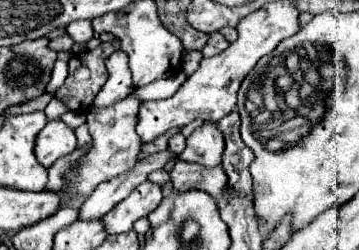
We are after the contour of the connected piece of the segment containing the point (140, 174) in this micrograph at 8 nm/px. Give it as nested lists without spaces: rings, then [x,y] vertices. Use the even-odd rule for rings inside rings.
[[[160,151],[154,153],[142,161],[138,161],[132,169],[128,169],[126,173],[102,183],[102,187],[96,187],[94,193],[82,203],[78,219],[100,219],[102,215],[106,215],[112,207],[116,207],[116,203],[124,201],[136,185],[140,185],[142,181],[146,181],[146,175],[162,169],[166,165],[168,159],[172,159],[174,155],[170,151]]]

